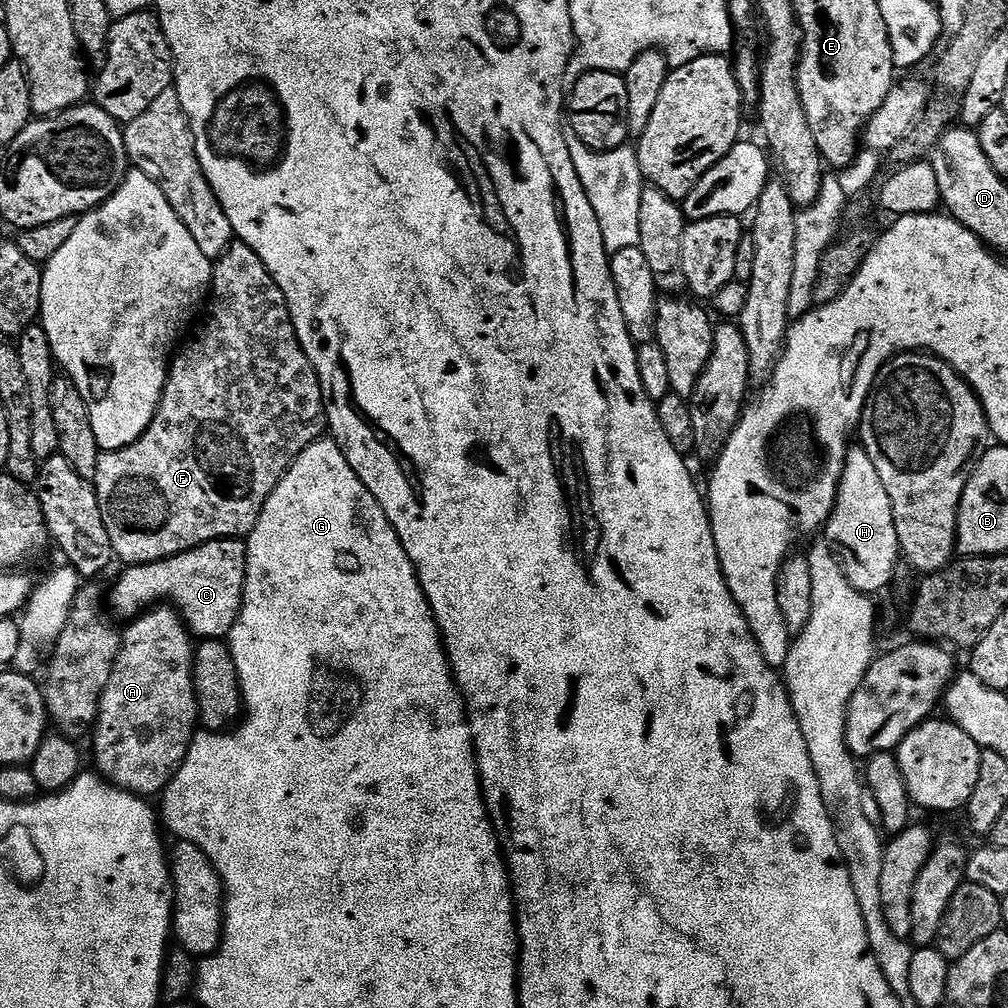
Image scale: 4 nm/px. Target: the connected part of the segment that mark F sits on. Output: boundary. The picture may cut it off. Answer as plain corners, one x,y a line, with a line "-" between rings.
234,242
223,252
220,259
213,263
210,303
207,308
208,317
205,318
204,325
197,330
196,337
184,349
181,347
170,361
164,397
160,399
160,408
150,422
148,430
130,446
113,452
101,452
98,458
94,487
98,506
102,510
102,522
106,522
106,534
110,534
113,553
119,559
121,556
125,560
123,563
128,566
152,564
156,560
176,556
211,540
247,537
248,533
254,530
270,494
278,486
293,460
306,451
314,441
321,439
326,432
326,405
318,374
298,342
298,334
294,330
294,322
290,318
290,310
282,290
278,290
262,258
258,258
258,254
250,250
250,246

